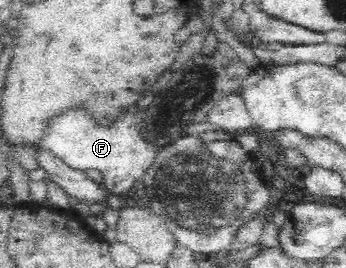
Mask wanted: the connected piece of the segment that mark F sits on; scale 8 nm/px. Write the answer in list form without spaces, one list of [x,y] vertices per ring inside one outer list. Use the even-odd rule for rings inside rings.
[[[65,112],[61,114],[61,118],[57,116],[45,127],[42,133],[43,147],[71,168],[98,170],[104,178],[107,190],[115,196],[121,196],[135,188],[135,182],[143,176],[145,169],[154,163],[158,151],[155,144],[139,136],[137,124],[129,114],[133,112],[127,112],[127,116],[115,120],[117,124],[113,124],[111,128],[99,128],[89,120],[87,112]]]

